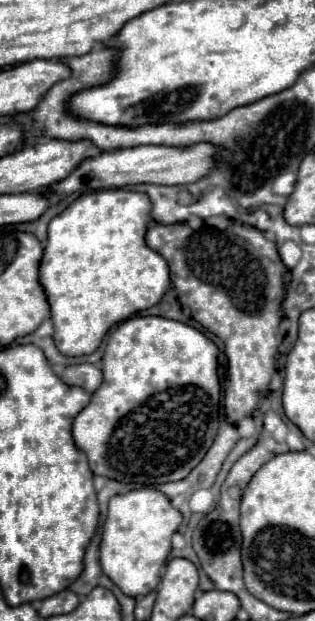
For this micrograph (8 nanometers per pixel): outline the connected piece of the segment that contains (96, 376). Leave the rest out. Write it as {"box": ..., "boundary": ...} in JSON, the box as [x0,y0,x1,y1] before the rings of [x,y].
{"box":[62,363,102,393],"boundary":[[[82,363],[82,365],[70,365],[62,373],[62,381],[74,387],[82,387],[88,393],[94,393],[96,387],[102,383],[102,371],[96,365]]]}

